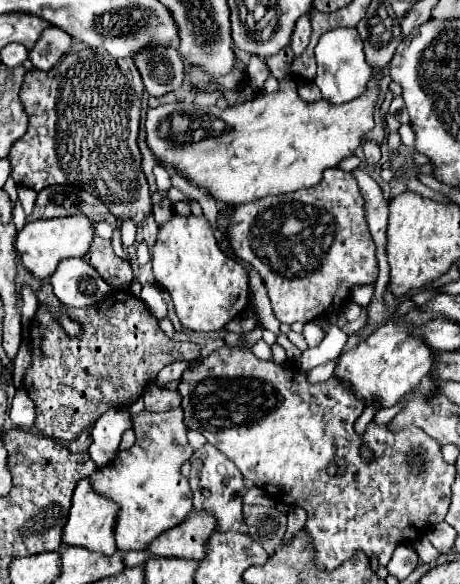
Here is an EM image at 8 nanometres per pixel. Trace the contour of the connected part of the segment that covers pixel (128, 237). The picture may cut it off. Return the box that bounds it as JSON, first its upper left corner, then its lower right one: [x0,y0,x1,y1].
[120,219,136,247]

